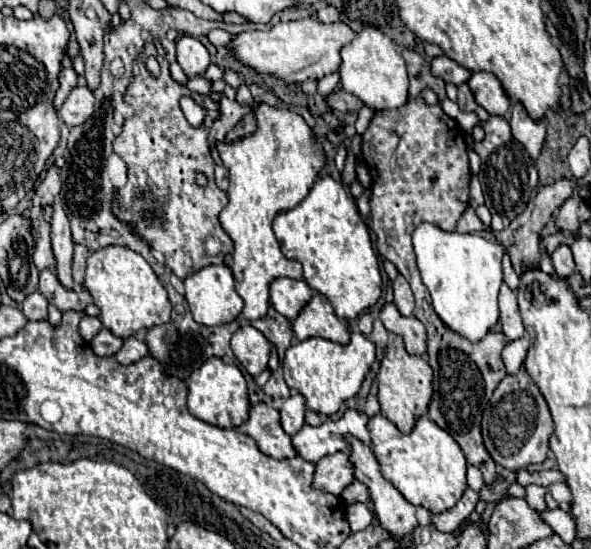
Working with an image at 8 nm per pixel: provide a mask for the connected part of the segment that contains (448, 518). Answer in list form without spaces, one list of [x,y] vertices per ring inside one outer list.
[[[468,488],[454,508],[440,514],[430,514],[430,524],[434,524],[434,528],[438,528],[440,532],[456,532],[474,512],[474,506],[478,500],[480,500],[478,492]]]

